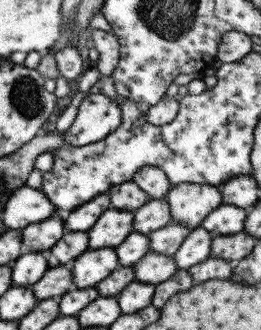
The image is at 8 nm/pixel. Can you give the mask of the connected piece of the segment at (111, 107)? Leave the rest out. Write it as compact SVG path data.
M96 93L87 94L75 108L71 126L62 139L71 146L88 145L105 138L121 123L121 106Z

